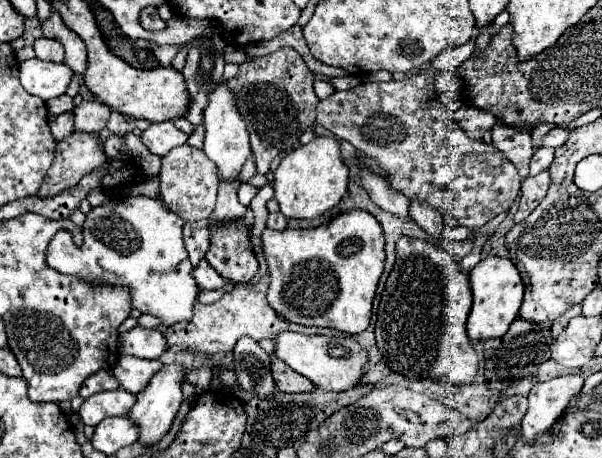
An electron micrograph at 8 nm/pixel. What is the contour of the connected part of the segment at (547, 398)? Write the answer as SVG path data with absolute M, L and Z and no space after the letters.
M569 374L537 382L529 392L529 408L521 422L523 438L535 442L537 434L549 430L563 414L565 404L581 390L583 376Z

